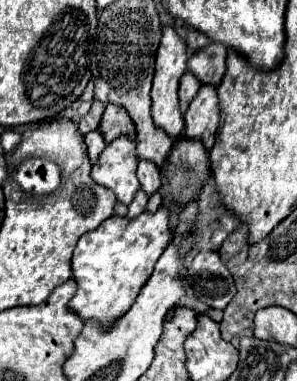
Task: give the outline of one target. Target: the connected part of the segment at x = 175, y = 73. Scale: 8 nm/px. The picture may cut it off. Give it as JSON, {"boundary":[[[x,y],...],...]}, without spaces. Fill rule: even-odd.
{"boundary":[[[167,25],[163,27],[163,35],[161,35],[161,43],[157,49],[157,59],[155,59],[155,79],[153,79],[153,89],[151,89],[151,113],[153,113],[153,121],[157,127],[161,127],[171,139],[177,139],[181,135],[183,129],[183,117],[179,111],[179,99],[177,99],[177,89],[179,89],[179,81],[187,71],[187,43],[185,39],[181,39],[175,31],[175,27]]]}

